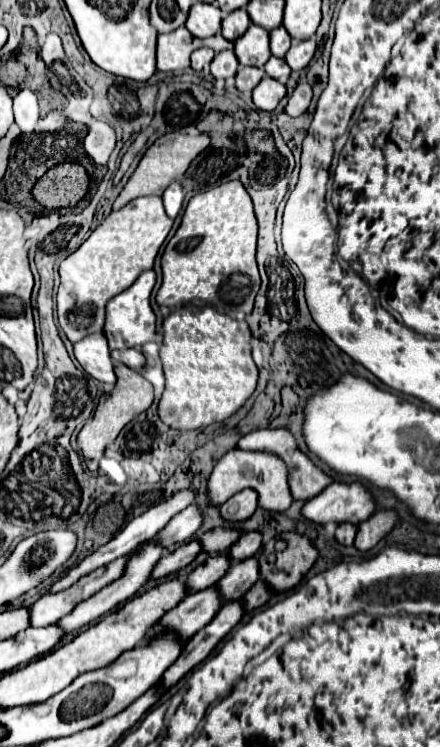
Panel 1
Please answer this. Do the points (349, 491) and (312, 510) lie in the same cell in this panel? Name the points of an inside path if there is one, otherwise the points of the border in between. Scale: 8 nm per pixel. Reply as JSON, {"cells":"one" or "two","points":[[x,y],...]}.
{"cells":"one","points":[[330,498]]}

